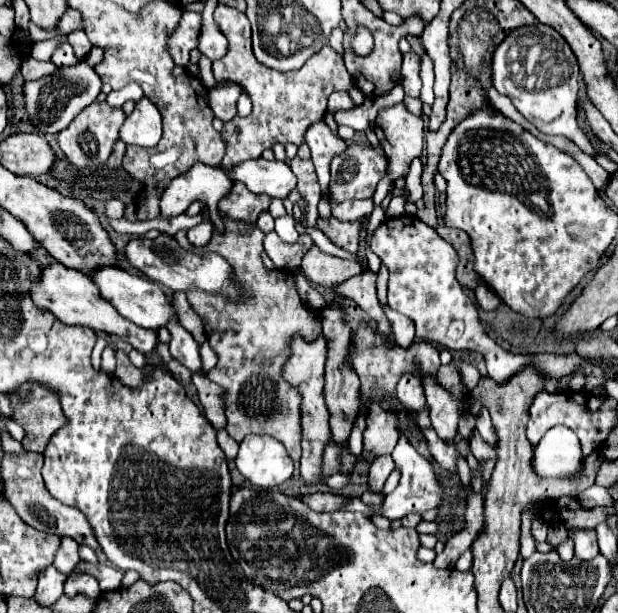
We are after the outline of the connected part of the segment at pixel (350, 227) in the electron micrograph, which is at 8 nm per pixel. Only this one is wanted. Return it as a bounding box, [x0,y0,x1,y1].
[316,217,360,253]

